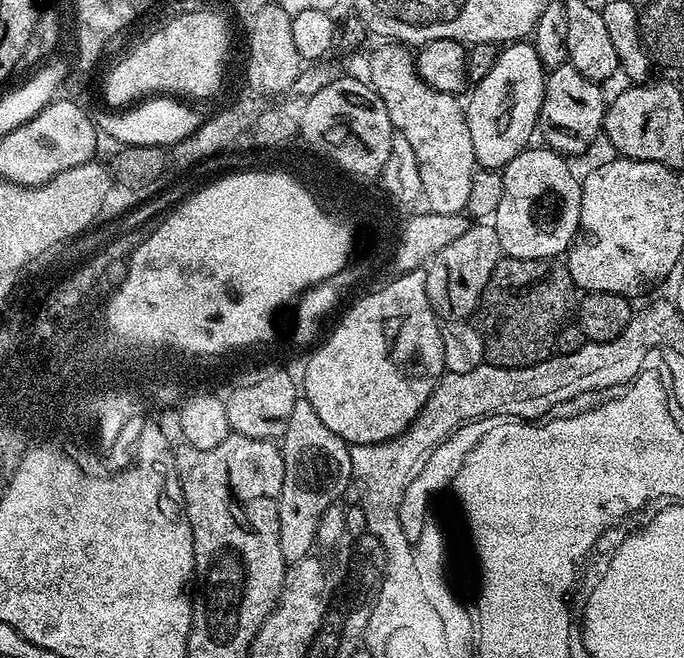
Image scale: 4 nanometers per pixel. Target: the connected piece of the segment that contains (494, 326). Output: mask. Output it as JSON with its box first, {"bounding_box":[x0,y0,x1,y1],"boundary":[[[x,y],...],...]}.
{"bounding_box":[474,256,575,364],"boundary":[[[504,256],[494,266],[474,316],[480,329],[484,355],[492,356],[492,360],[500,360],[500,364],[532,364],[532,360],[540,360],[540,356],[544,356],[548,349],[548,343],[551,343],[556,324],[564,318],[565,312],[572,312],[565,303],[572,301],[572,288],[575,285],[563,259],[519,260],[513,256]]]}

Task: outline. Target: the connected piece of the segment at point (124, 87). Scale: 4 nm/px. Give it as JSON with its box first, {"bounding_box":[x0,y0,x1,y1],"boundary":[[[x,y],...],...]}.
{"bounding_box":[102,12,228,110],"boundary":[[[189,12],[167,21],[168,30],[155,39],[137,43],[124,54],[124,64],[102,92],[109,109],[120,110],[157,94],[212,96],[224,80],[224,59],[228,56],[228,28],[220,16],[212,12]]]}

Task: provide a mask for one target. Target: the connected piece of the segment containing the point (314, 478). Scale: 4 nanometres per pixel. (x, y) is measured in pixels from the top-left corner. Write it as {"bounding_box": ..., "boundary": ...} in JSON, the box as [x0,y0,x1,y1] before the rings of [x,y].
{"bounding_box":[278,398,353,565],"boundary":[[[297,398],[290,418],[282,425],[284,440],[284,473],[282,490],[278,502],[278,522],[280,523],[280,545],[285,565],[297,564],[302,558],[313,555],[317,547],[316,534],[326,508],[339,501],[342,494],[353,483],[352,449],[322,418],[310,402]]]}

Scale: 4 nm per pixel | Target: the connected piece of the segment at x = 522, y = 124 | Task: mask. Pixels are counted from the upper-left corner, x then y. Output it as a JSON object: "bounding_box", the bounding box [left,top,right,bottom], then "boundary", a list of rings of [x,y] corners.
{"bounding_box":[465,41,546,170],"boundary":[[[513,41],[497,53],[494,66],[485,78],[475,83],[465,105],[471,146],[480,168],[502,170],[527,148],[539,121],[546,80],[546,69],[533,43]]]}

